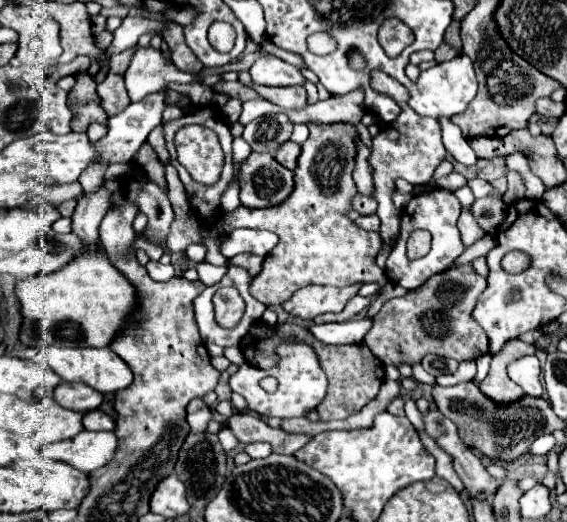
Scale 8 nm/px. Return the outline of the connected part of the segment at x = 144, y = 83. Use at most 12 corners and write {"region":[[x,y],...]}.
{"region":[[138,46],[124,78],[130,100],[164,88],[188,84],[182,72],[154,48]]}

